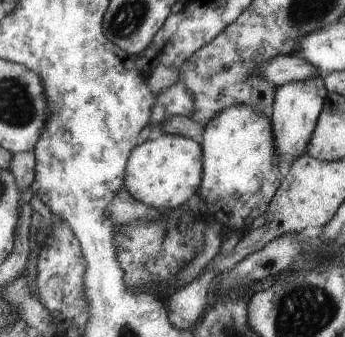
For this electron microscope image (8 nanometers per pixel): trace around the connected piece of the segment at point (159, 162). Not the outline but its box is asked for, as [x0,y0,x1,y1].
[124,133,203,211]

